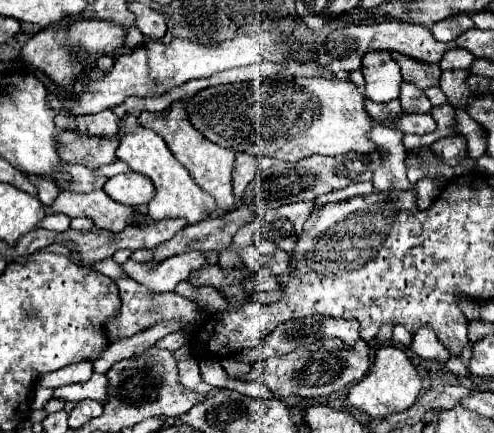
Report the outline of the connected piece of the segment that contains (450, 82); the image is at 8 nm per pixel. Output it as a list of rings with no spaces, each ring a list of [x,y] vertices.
[[[448,70],[448,72],[442,72],[440,88],[442,88],[442,92],[448,98],[448,102],[454,108],[466,108],[464,98],[468,98],[468,94],[470,94],[466,78],[468,78],[466,70]]]

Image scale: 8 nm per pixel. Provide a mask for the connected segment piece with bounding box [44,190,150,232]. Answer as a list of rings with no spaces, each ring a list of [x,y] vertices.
[[[62,190],[52,206],[44,206],[46,214],[66,214],[70,218],[86,216],[92,218],[96,228],[106,228],[110,232],[120,232],[126,226],[146,224],[150,218],[136,212],[132,206],[114,202],[102,190],[96,192],[70,192]]]

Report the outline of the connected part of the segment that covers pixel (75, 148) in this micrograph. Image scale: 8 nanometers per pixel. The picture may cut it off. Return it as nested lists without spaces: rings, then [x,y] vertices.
[[[60,132],[60,156],[64,162],[84,164],[88,168],[98,168],[116,160],[118,138],[86,138],[80,132]]]

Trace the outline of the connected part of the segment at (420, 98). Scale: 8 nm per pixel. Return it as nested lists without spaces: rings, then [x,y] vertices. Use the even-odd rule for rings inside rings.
[[[408,82],[402,84],[400,102],[402,102],[402,108],[406,112],[430,112],[432,110],[432,104],[424,96],[424,92],[420,88],[416,88],[414,84],[408,84]]]

